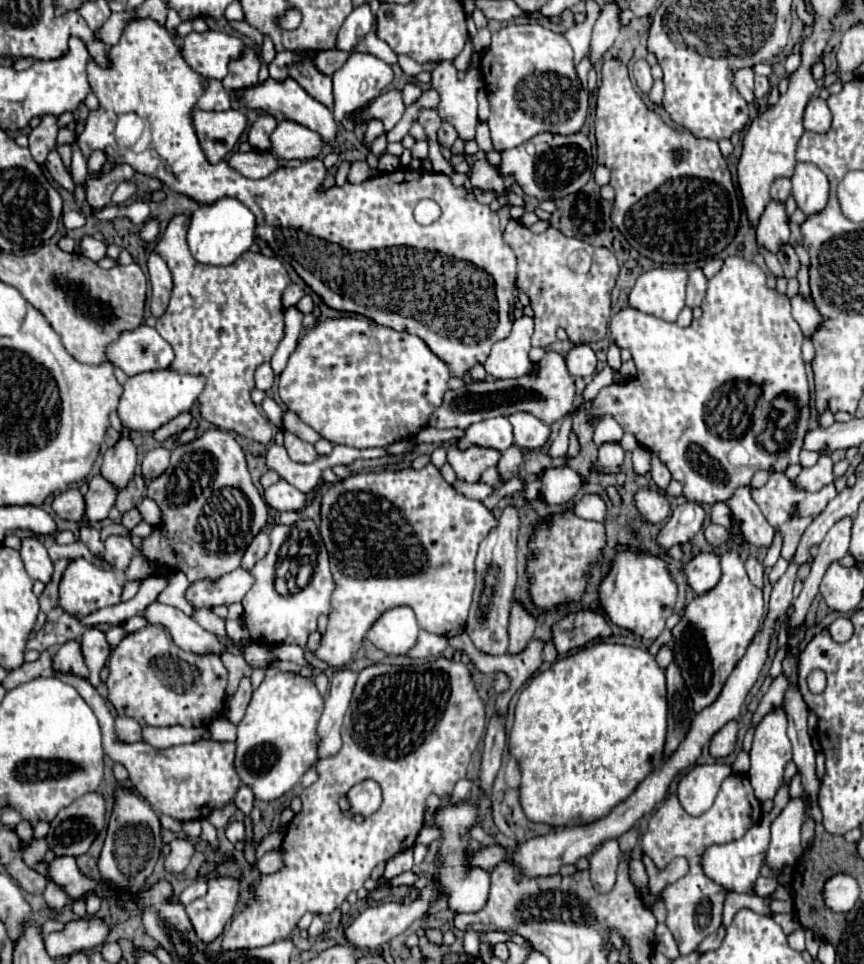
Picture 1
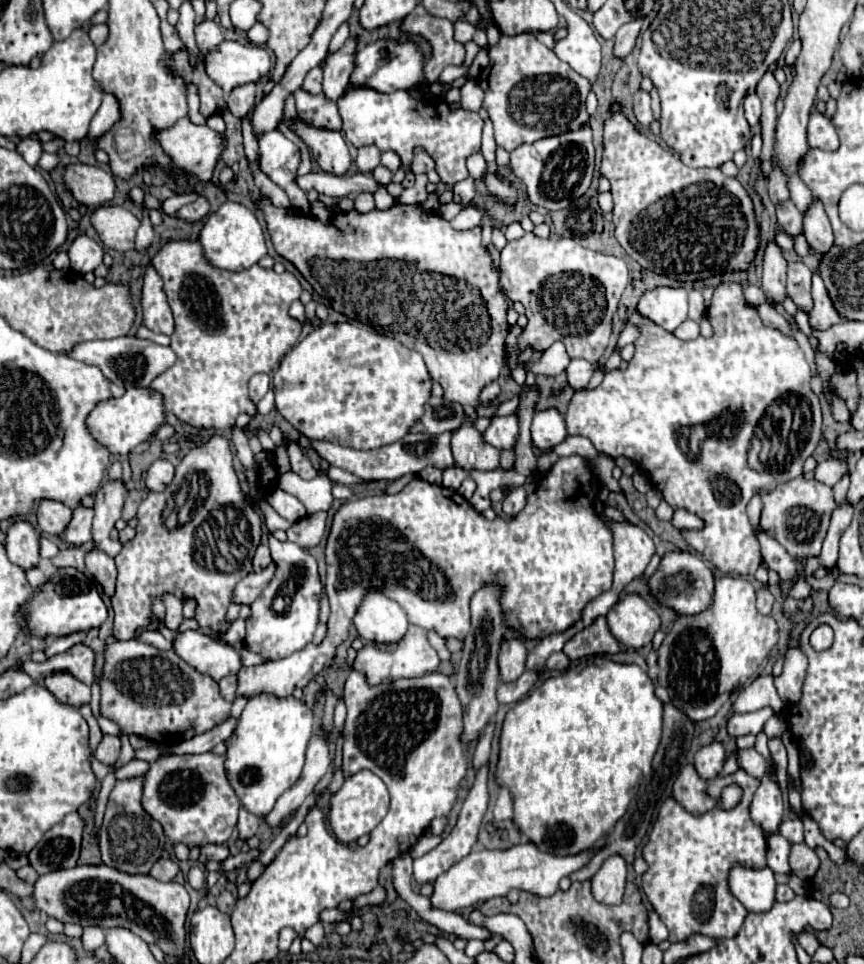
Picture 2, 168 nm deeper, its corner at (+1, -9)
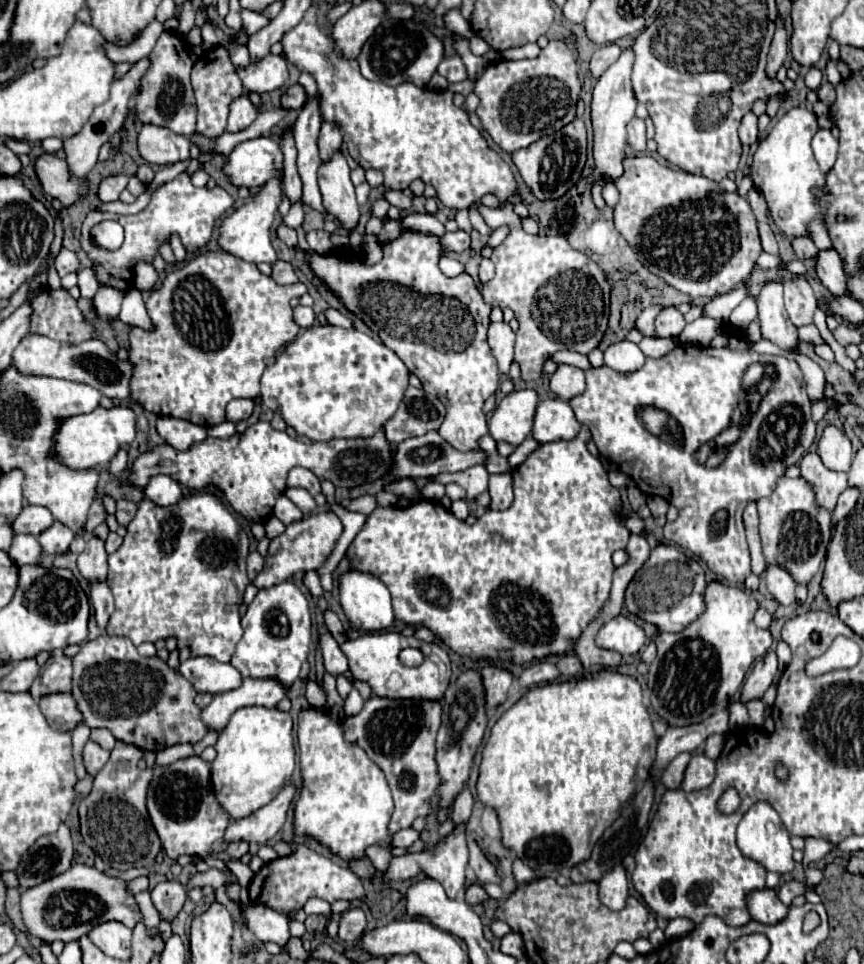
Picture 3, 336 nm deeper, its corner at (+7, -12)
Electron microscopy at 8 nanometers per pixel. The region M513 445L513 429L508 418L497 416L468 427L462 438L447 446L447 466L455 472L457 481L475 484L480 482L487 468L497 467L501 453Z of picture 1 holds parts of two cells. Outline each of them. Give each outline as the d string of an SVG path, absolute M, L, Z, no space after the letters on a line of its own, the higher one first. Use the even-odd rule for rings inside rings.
M503 416L489 418L489 420L477 422L468 427L464 436L454 443L460 451L478 446L504 453L513 445L512 424Z
M454 442L447 446L447 466L455 472L457 481L475 484L480 482L487 468L497 467L501 452L486 447L473 446L465 451L458 450Z

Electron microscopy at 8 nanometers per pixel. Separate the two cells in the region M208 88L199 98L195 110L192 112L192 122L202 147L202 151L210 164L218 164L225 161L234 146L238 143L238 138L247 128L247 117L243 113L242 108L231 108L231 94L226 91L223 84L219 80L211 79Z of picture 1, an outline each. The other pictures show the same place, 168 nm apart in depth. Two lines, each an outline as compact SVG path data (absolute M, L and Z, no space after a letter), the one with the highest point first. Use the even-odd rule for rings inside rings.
M211 79L208 88L199 98L196 104L197 108L205 111L223 111L229 110L231 94L226 91L223 84L219 80Z
M195 107L192 122L200 147L210 164L218 164L230 156L238 138L247 128L246 118L242 108L205 111Z

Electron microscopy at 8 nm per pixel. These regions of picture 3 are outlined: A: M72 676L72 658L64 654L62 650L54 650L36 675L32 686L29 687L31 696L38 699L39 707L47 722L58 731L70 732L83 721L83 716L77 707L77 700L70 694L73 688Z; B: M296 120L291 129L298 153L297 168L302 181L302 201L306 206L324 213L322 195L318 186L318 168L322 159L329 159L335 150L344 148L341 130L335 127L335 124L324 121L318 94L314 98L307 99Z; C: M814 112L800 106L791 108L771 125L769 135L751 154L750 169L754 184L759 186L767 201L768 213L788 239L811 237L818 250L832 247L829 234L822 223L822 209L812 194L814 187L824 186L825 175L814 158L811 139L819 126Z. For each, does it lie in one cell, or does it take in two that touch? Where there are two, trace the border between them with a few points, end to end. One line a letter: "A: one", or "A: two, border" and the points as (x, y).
A: two, border (69, 693), (47, 693), (38, 699)
B: two, border (324, 121), (320, 125), (316, 140), (318, 156), (321, 159)
C: two, border (820, 220), (813, 218), (807, 224), (808, 235)

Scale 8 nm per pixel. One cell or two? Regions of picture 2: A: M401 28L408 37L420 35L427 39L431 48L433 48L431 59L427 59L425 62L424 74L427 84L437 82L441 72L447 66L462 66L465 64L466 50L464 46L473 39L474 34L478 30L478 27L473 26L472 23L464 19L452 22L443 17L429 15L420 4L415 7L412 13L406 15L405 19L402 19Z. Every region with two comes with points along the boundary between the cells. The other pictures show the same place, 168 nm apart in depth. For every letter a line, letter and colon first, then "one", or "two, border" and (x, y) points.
A: two, border (454, 22), (453, 37), (463, 46)

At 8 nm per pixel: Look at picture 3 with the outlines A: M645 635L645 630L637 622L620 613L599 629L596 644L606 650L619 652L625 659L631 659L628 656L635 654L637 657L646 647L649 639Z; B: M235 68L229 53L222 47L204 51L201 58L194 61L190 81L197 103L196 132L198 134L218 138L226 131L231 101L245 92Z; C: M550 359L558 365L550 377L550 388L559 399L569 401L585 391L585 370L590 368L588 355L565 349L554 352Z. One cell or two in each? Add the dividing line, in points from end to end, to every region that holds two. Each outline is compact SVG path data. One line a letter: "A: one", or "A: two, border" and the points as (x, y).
A: one
B: one
C: two, border (558, 365), (568, 363), (576, 365), (584, 371)

